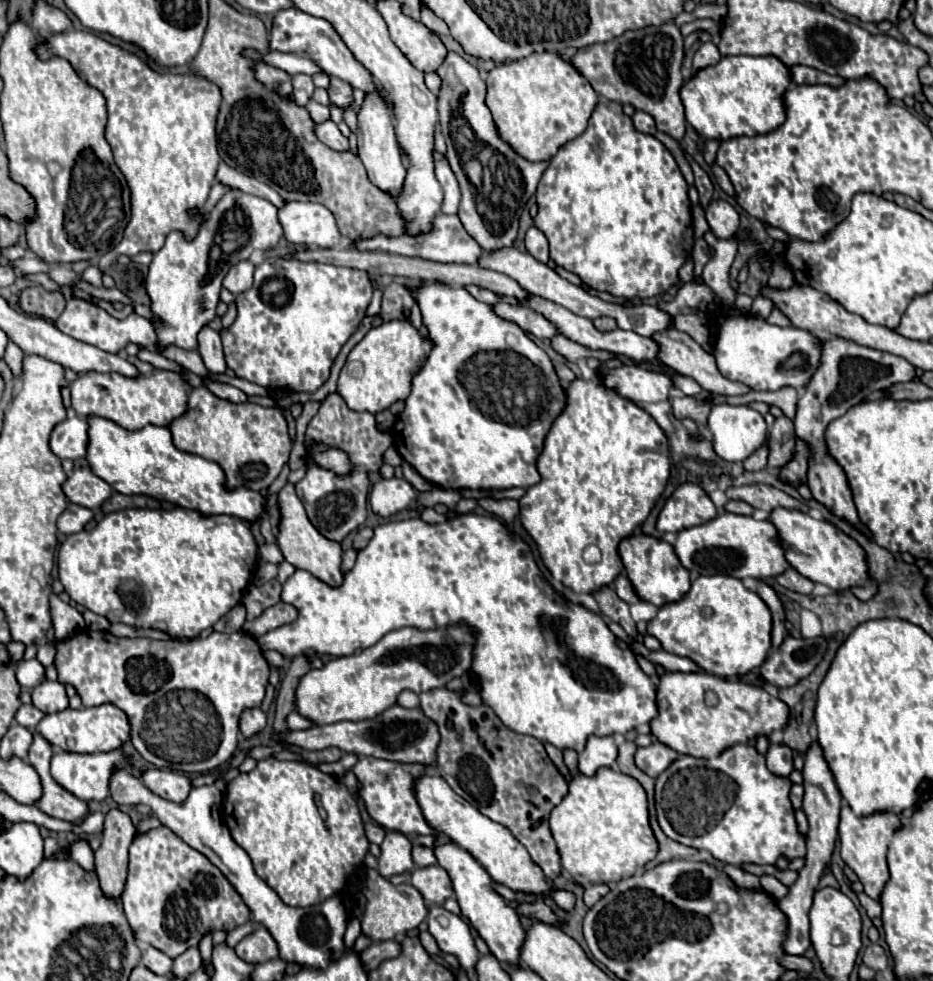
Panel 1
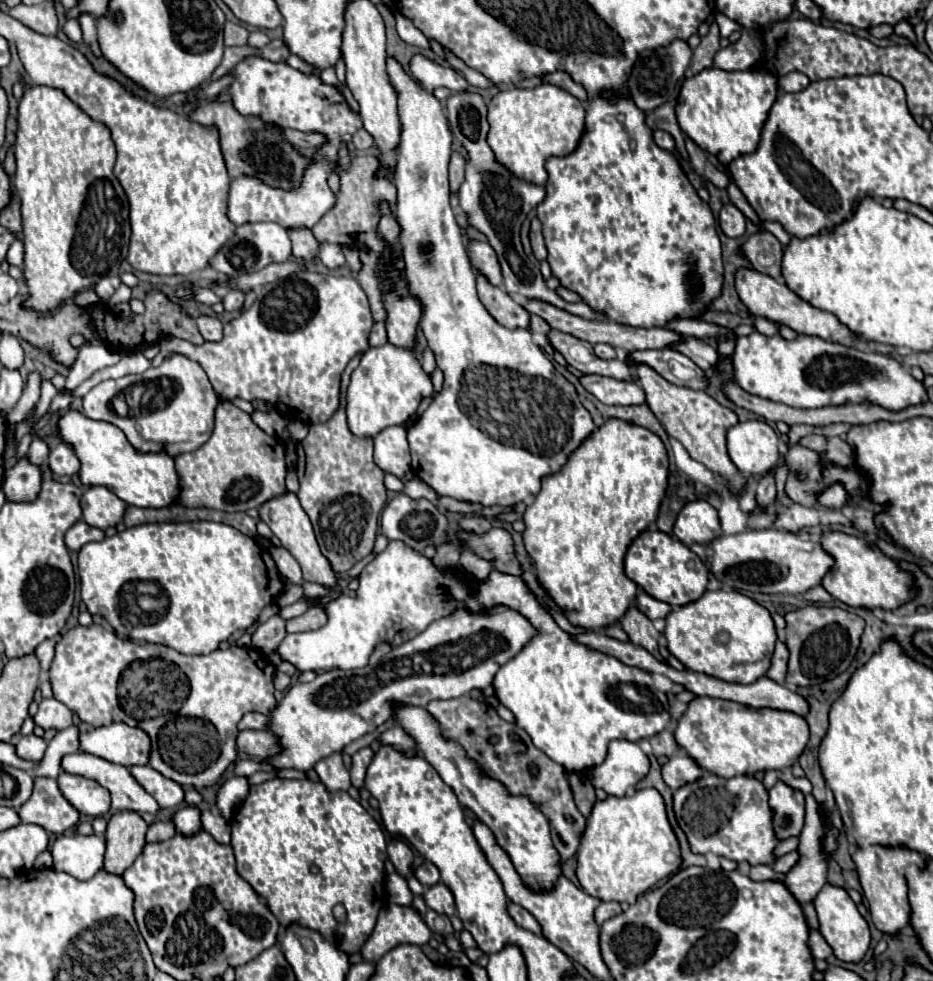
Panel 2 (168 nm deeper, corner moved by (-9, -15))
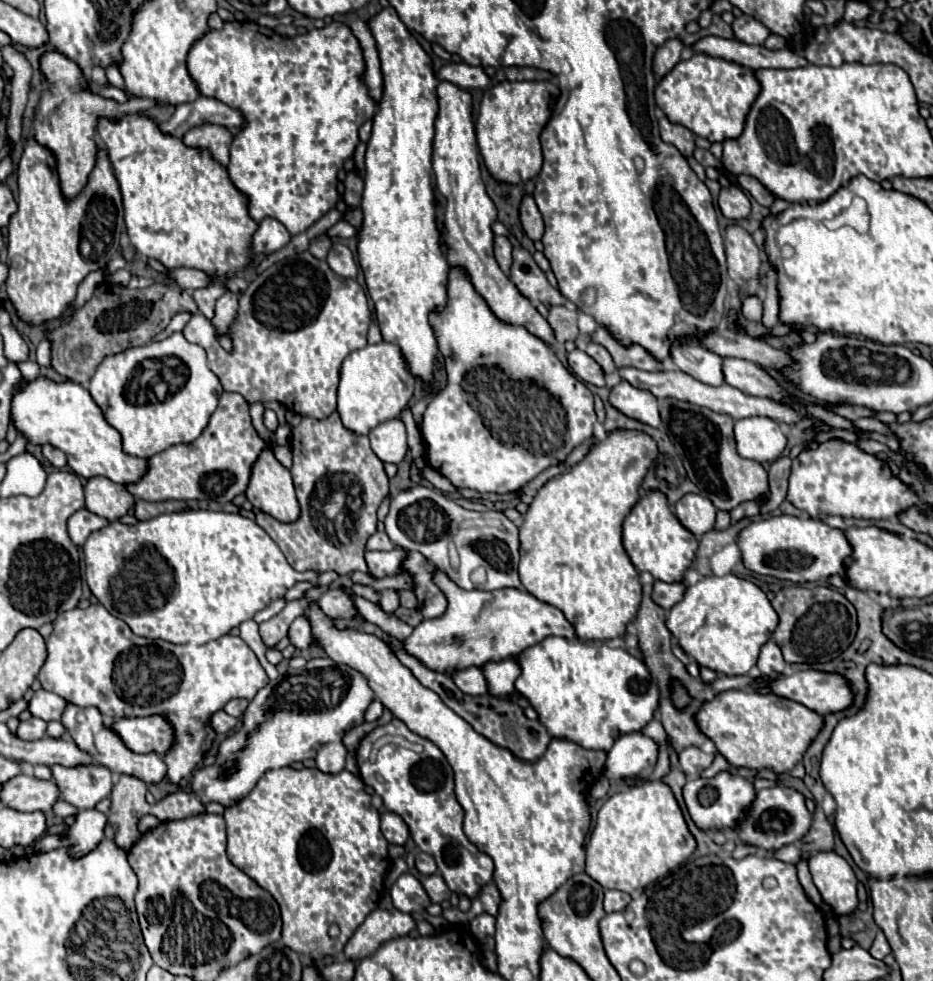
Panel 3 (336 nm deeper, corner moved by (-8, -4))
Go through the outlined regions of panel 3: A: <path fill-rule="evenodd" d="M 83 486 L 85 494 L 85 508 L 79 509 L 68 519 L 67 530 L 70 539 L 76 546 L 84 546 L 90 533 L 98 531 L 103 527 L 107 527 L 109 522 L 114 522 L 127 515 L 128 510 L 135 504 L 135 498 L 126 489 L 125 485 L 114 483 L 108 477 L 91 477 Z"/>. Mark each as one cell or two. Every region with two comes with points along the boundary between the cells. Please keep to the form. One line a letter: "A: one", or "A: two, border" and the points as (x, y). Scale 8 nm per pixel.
A: two, border (84, 508), (103, 516), (108, 522)

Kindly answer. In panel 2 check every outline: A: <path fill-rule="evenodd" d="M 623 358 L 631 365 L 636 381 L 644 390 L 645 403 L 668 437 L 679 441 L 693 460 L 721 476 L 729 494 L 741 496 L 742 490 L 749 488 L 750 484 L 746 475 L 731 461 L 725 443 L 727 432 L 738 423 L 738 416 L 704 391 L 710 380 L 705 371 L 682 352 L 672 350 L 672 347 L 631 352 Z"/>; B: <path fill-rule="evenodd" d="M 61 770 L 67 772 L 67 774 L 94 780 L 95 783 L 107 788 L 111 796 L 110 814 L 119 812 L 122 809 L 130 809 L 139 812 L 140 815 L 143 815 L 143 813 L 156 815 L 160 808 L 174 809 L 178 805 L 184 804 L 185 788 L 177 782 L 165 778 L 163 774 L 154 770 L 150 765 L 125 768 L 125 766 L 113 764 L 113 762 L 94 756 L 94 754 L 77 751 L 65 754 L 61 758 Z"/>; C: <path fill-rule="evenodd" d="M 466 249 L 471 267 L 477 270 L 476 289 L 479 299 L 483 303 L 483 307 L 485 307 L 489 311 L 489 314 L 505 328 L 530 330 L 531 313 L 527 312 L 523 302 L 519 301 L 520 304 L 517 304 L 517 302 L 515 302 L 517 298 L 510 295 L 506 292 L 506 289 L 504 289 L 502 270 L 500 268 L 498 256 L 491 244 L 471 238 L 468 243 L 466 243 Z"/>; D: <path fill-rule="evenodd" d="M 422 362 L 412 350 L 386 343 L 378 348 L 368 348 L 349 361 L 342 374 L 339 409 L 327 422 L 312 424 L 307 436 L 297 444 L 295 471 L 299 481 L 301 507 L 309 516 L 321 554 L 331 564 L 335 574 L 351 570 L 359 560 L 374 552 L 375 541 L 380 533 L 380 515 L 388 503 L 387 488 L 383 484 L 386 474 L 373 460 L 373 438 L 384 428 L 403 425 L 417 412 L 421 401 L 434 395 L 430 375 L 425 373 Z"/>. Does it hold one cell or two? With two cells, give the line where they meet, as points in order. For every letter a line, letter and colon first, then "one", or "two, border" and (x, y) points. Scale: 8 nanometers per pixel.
A: two, border (631, 366), (637, 362), (649, 364), (668, 381), (703, 391)
B: two, border (128, 768), (130, 775), (160, 807)
C: two, border (477, 269), (493, 284), (503, 289)
D: two, border (362, 354), (346, 385), (344, 413), (346, 425), (355, 435), (372, 438)

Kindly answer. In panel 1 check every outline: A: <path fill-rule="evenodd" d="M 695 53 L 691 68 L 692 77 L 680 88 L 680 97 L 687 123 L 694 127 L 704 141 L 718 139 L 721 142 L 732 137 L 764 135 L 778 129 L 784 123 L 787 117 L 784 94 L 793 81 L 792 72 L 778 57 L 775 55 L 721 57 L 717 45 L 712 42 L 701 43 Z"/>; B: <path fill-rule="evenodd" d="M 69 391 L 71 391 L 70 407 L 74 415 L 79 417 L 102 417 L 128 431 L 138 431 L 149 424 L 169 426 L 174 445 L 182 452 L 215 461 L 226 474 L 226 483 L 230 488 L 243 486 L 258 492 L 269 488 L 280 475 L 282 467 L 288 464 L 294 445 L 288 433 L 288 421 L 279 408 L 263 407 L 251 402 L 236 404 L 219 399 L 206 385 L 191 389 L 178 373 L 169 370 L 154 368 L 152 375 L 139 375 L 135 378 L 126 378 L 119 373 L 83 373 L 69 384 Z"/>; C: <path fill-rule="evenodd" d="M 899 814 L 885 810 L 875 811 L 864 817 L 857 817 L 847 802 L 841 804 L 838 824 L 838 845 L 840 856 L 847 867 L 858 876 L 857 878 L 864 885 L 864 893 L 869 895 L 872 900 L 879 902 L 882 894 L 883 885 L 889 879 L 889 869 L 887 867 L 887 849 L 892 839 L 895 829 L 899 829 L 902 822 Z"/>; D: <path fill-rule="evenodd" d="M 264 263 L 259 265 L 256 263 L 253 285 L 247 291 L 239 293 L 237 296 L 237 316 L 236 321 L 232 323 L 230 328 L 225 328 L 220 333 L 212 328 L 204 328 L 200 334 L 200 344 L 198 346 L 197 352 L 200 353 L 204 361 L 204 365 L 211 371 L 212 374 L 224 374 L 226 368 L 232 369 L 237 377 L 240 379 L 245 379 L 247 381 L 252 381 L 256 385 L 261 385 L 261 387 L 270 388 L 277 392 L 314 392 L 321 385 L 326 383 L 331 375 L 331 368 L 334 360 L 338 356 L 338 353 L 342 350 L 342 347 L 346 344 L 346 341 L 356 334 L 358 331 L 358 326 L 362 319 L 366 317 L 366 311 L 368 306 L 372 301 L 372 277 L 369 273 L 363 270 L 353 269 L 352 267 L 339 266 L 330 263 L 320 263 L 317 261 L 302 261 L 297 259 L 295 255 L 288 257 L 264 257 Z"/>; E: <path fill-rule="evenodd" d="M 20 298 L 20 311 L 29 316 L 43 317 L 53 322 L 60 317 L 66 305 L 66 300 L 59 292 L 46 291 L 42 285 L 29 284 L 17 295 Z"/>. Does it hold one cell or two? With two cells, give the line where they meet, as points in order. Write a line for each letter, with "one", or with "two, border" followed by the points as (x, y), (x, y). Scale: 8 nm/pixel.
A: two, border (721, 57), (715, 64), (698, 70), (692, 76)
B: two, border (191, 389), (188, 392), (184, 412), (177, 416), (169, 425)
C: one
D: two, border (219, 333), (223, 356), (227, 366)
E: one

